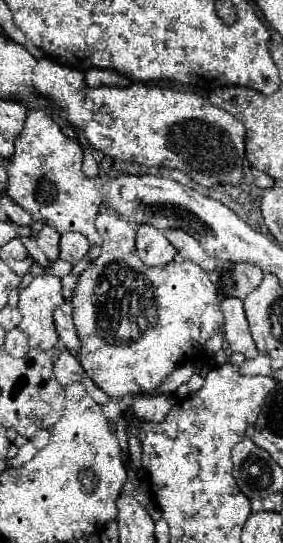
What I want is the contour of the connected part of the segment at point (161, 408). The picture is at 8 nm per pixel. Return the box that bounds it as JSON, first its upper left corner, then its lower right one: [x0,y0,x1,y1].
[131,396,173,422]

